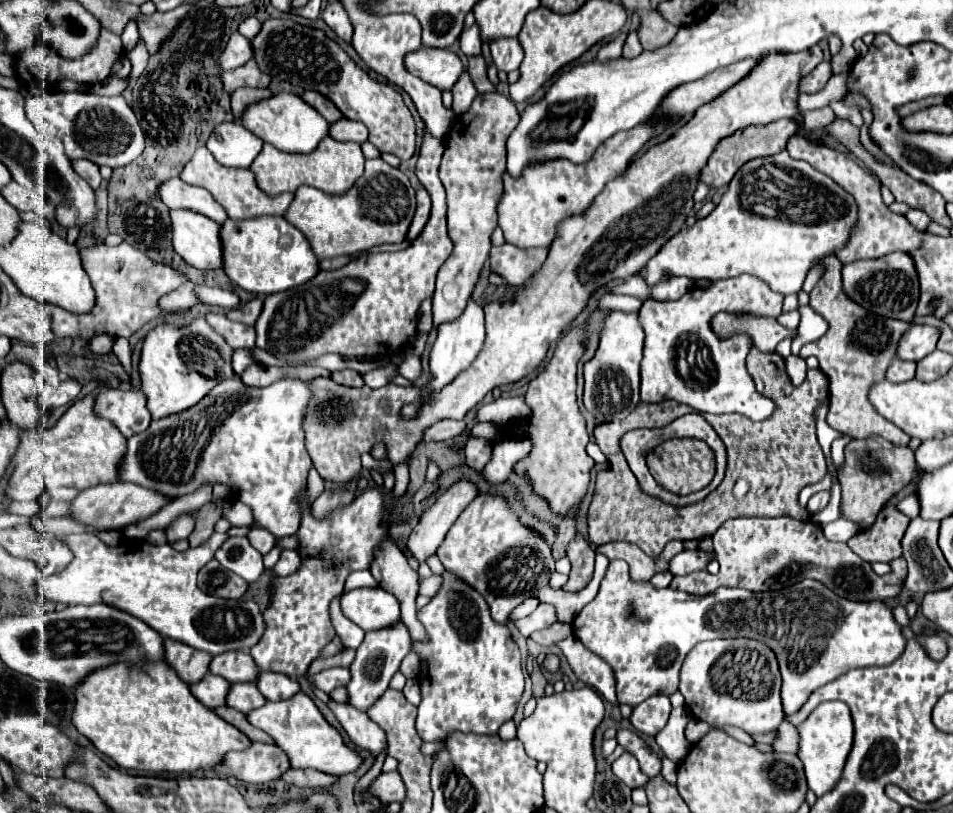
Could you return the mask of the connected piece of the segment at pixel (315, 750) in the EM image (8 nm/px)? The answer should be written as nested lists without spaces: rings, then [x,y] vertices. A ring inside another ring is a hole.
[[[303,692],[283,702],[267,702],[263,708],[253,710],[247,720],[275,738],[277,746],[291,758],[291,768],[315,768],[325,774],[343,776],[355,772],[363,764],[359,752],[343,742],[341,734],[323,718],[313,700]]]

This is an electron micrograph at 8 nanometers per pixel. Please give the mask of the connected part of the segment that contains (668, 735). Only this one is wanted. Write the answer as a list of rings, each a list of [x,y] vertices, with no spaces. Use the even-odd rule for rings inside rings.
[[[673,708],[667,726],[655,736],[663,754],[675,764],[679,764],[691,748],[691,744],[685,738],[685,726],[689,720],[691,720],[691,714],[687,712],[687,708]]]

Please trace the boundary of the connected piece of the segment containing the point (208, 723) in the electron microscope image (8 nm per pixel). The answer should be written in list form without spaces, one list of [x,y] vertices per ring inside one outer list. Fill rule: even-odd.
[[[147,662],[143,668],[127,668],[115,664],[97,670],[77,686],[77,706],[73,714],[75,728],[87,736],[99,752],[113,758],[117,766],[125,770],[135,770],[141,774],[193,774],[197,770],[215,768],[223,762],[225,754],[231,750],[247,750],[251,740],[219,718],[213,710],[203,706],[191,692],[189,686],[167,666],[167,662]]]

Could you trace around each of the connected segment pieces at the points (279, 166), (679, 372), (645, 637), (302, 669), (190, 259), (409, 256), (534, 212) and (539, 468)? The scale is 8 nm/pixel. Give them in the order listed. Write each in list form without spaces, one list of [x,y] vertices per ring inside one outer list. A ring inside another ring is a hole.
[[[325,138],[319,144],[319,150],[311,154],[287,154],[273,148],[271,144],[265,144],[261,154],[251,164],[251,172],[255,166],[257,186],[269,196],[277,196],[281,192],[295,192],[303,184],[339,196],[345,194],[363,176],[363,164],[365,164],[365,156],[357,142],[351,144],[351,142],[335,142],[333,138]]]
[[[743,274],[737,278],[715,280],[709,288],[693,288],[673,302],[645,300],[639,310],[639,322],[645,332],[641,402],[657,404],[663,400],[677,400],[697,412],[737,412],[753,422],[763,422],[775,414],[777,404],[757,392],[747,370],[747,354],[753,348],[753,338],[745,332],[719,338],[711,328],[711,320],[719,312],[779,318],[783,312],[783,294],[773,292],[763,280]]]
[[[623,560],[609,562],[607,574],[601,582],[595,600],[589,602],[575,616],[573,632],[587,650],[601,656],[613,668],[615,682],[617,682],[617,700],[619,704],[629,704],[629,706],[637,706],[639,702],[655,694],[671,696],[679,686],[679,670],[683,666],[683,660],[693,650],[695,644],[703,640],[715,640],[715,638],[753,638],[757,642],[767,644],[777,656],[779,670],[783,676],[781,698],[787,716],[795,714],[807,702],[809,694],[819,686],[825,686],[827,682],[843,676],[853,668],[887,666],[903,652],[905,646],[905,638],[901,636],[901,626],[893,620],[891,608],[887,604],[843,600],[817,580],[803,580],[775,592],[719,588],[715,590],[715,594],[691,596],[671,588],[657,590],[649,582],[633,582],[629,578],[629,566]],[[819,658],[823,658],[821,664],[817,664]]]
[[[377,488],[365,490],[359,498],[355,498],[347,508],[335,510],[327,520],[315,520],[311,512],[305,508],[305,496],[303,496],[303,526],[299,528],[299,554],[301,554],[301,568],[297,574],[287,578],[275,578],[273,588],[273,602],[269,610],[263,612],[267,630],[263,638],[251,648],[251,656],[257,662],[257,666],[265,672],[281,672],[290,677],[301,677],[307,674],[309,664],[319,656],[321,648],[325,648],[335,638],[335,628],[329,620],[329,602],[333,596],[343,594],[343,584],[349,572],[369,568],[373,560],[373,548],[381,542],[385,536],[385,528],[381,528],[381,520],[387,520],[391,524],[391,512],[383,508],[383,496]]]
[[[171,210],[175,252],[195,268],[223,268],[221,224],[191,210]]]
[[[425,132],[419,160],[417,160],[417,178],[431,194],[431,218],[425,224],[423,232],[415,238],[413,246],[403,252],[383,252],[383,254],[369,254],[365,258],[359,258],[355,262],[349,262],[347,266],[339,270],[323,270],[315,276],[315,280],[297,286],[295,290],[271,294],[265,300],[263,314],[259,316],[259,322],[255,324],[257,330],[257,348],[273,354],[277,360],[283,362],[309,362],[317,360],[323,354],[339,354],[345,358],[363,358],[371,360],[389,356],[395,352],[401,352],[407,346],[411,346],[413,336],[417,334],[417,312],[425,298],[433,296],[435,290],[435,276],[443,262],[449,258],[453,244],[447,236],[447,224],[445,224],[445,188],[439,180],[439,162],[443,156],[443,142],[433,138],[429,132]]]
[[[641,122],[637,128],[621,131],[604,142],[585,164],[573,164],[565,158],[531,162],[523,168],[521,176],[511,176],[503,172],[503,194],[497,200],[499,226],[505,234],[505,240],[517,246],[549,246],[555,238],[557,222],[571,214],[581,214],[593,198],[603,190],[609,180],[615,180],[621,174],[631,158],[643,148],[643,144],[661,134],[665,126],[653,122]]]
[[[579,324],[571,328],[557,342],[557,348],[549,366],[533,382],[529,382],[529,390],[525,394],[525,402],[531,406],[533,418],[529,418],[527,422],[515,422],[513,426],[509,426],[515,436],[525,434],[533,442],[531,454],[515,466],[515,472],[527,472],[535,492],[543,494],[551,502],[555,512],[565,512],[569,506],[575,506],[581,502],[589,484],[589,470],[595,464],[593,458],[589,458],[589,454],[585,452],[589,436],[587,436],[585,418],[579,412],[577,394],[575,394],[577,362],[581,360],[585,352],[585,346],[583,346],[585,338],[587,338],[587,324]]]

